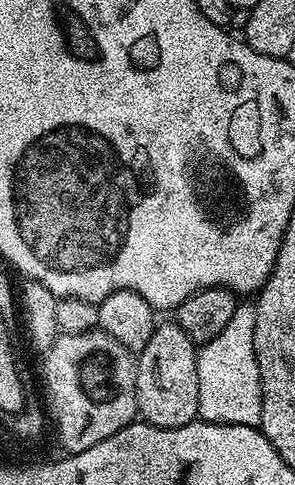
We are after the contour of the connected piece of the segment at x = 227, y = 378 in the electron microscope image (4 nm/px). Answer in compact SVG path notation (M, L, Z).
M237 305L234 316L230 316L230 324L218 332L209 342L199 347L198 360L198 408L199 417L205 422L216 422L220 426L242 424L243 426L259 427L262 416L262 392L260 391L260 369L254 352L254 320L255 305Z

